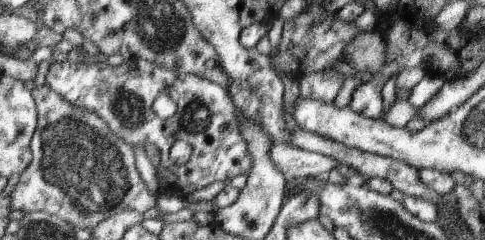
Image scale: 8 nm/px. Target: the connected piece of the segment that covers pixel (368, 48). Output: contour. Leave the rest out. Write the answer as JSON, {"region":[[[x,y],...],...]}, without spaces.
{"region":[[[375,29],[369,33],[357,33],[356,36],[343,48],[342,60],[353,70],[368,73],[378,72],[384,63],[384,40]]]}

